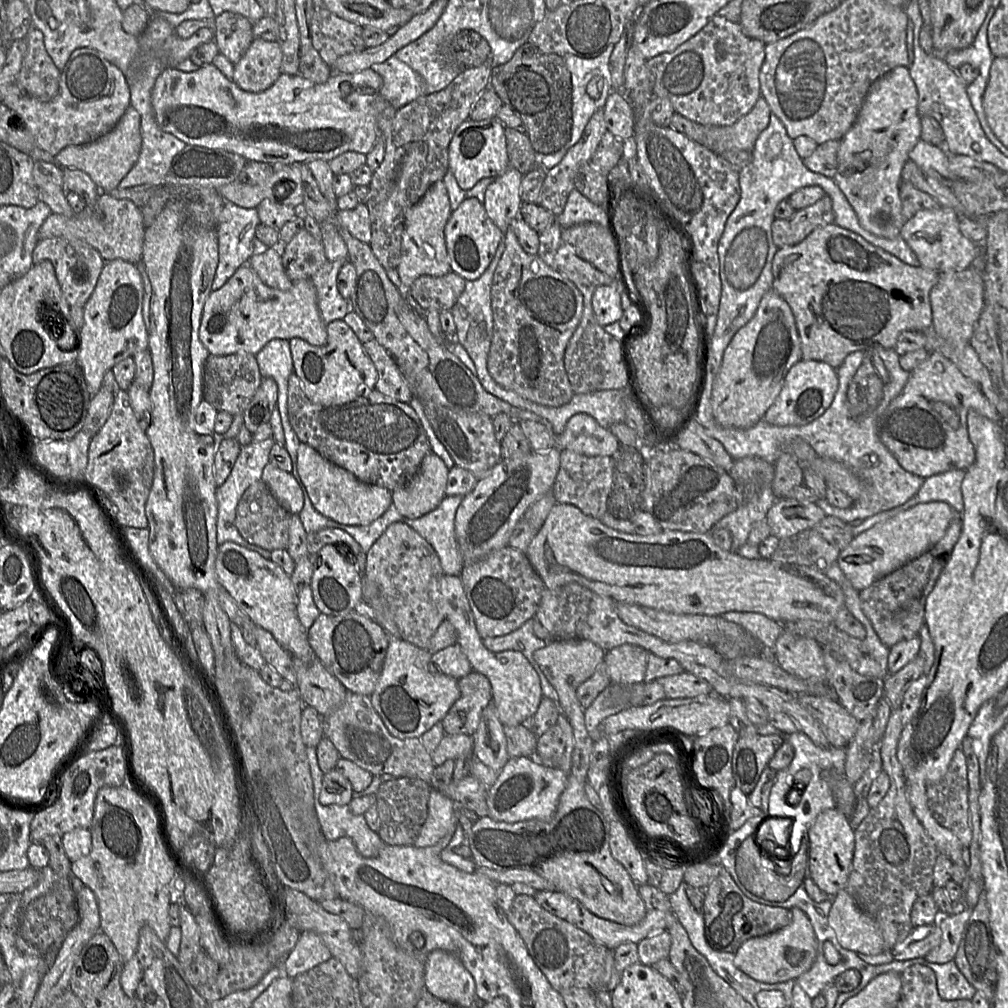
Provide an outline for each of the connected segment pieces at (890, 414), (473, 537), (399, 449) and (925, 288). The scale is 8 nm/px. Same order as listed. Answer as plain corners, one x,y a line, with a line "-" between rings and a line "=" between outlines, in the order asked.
932,353
910,372
902,392
888,404
877,419
877,433
906,471
928,478
950,470
967,470
975,461
969,438
967,416
974,411
994,422
1003,423
996,407
973,381
939,353
=
551,448
546,452
531,451
521,458
502,458
487,476
479,479
474,489
462,498
455,517
455,535
464,563
481,559
493,550
508,546
509,538
525,511
550,490
552,491
559,469
560,451
558,448
=
291,374
288,379
287,410
289,422
301,443
319,452
331,463
349,471
359,481
393,491
405,485
418,471
422,459
431,452
421,420
415,410
373,389
355,400
336,406
321,406
309,400
300,379
=
834,223
815,229
803,241
794,246
779,248
773,258
772,272
773,281
771,288
788,303
795,318
801,342
801,360
825,362
834,369
837,369
845,358
853,352
865,351
867,353
877,353
877,351
882,348
894,349
897,340
902,333
907,331
923,332
933,326
930,291
937,283
940,272
924,268
920,265
911,266
905,264
894,255
869,243
857,233
844,229

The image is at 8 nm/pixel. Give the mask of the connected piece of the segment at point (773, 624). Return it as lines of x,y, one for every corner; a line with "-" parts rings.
731,611
719,616
742,627
768,649
773,649
783,630
781,623
760,613

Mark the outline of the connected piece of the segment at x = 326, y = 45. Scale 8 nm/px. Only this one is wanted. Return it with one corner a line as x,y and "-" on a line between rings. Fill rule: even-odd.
324,7
315,10
309,31
314,49
329,66
332,66
341,56
361,52
366,48
362,35
363,27
341,18

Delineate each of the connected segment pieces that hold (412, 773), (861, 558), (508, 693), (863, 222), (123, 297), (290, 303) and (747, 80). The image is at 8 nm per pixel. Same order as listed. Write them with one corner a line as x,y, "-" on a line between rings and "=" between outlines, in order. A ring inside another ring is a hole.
348,691
344,702
331,714
324,717
324,737
327,737
338,750
340,756
354,762
373,776
390,774
393,777
418,778
430,785
433,771
436,767
429,753
423,746
420,738
400,739
393,736
380,715
372,705
370,695
=
935,501
917,504
883,522
875,524
854,537
847,547
840,551
836,563
855,590
864,590
933,547
945,535
955,517
961,517
961,513
957,513
946,502
=
442,575
436,582
434,602
439,611
443,614
444,619
449,621
455,628
457,634
457,641
455,644
458,644
467,656
473,671
482,673
489,679
492,687
491,704
495,706
501,723
504,726
516,726
520,725
526,718
533,717
543,697
538,674
520,651
505,650
502,652
492,652
483,645
483,639
477,631
474,616
460,576
=
898,66
875,81
851,129
840,140
838,170
833,177
854,209
860,225
882,238
900,236
906,222
901,212
899,188
909,153
921,140
918,92
909,67
=
122,259
106,261
96,286
84,306
84,322
80,330
80,350
77,357
91,397
102,388
105,373
114,365
125,358
133,357
138,352
148,350
149,334
142,316
143,293
143,280
136,264
=
246,263
240,266
229,280
218,290
212,291
205,301
199,338
210,355
231,354
256,355
272,339
301,338
312,345
324,346
327,343
327,324
323,321
318,304
317,291
311,278
294,282
287,291
267,286
252,267
=
715,14
692,38
676,50
646,61
653,79
654,97
667,98
675,111
704,126
730,126
747,114
761,97
760,70
765,59
766,44
745,35
739,23

